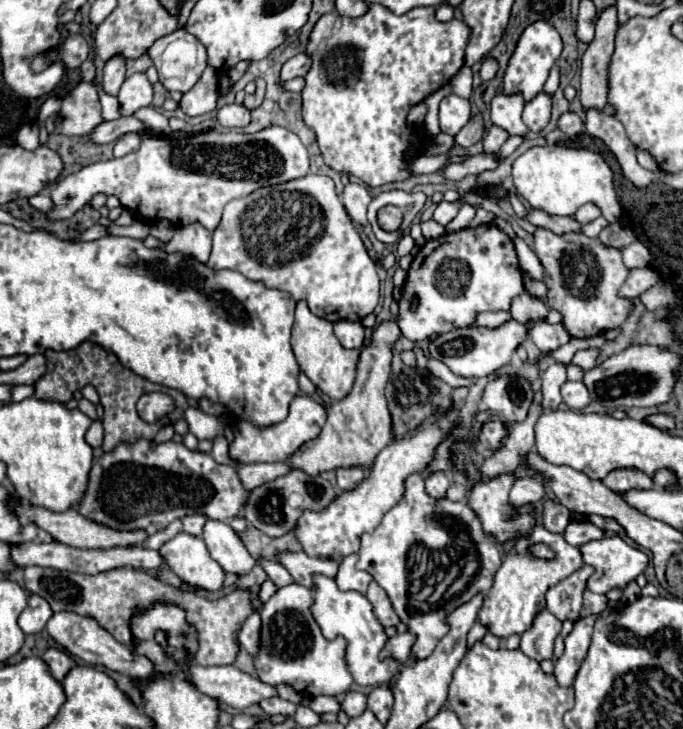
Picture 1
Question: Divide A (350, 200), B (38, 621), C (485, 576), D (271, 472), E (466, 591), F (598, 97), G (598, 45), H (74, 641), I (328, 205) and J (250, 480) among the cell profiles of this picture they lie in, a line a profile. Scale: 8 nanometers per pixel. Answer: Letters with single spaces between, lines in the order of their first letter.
A
B
C E
D J
F G
H
I

